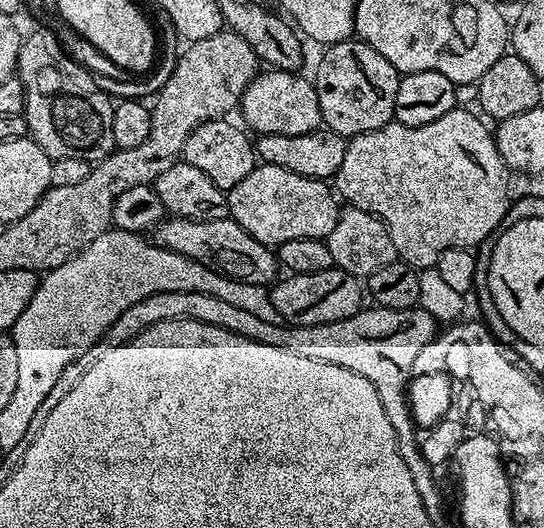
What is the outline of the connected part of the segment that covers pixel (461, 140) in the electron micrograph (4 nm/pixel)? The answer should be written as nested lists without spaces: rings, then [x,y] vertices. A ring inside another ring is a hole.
[[[456,109],[445,113],[445,117],[437,117],[437,121],[429,121],[429,125],[410,127],[392,121],[381,129],[373,129],[373,133],[355,135],[349,140],[341,169],[335,174],[334,190],[344,204],[376,215],[387,226],[402,262],[416,269],[434,267],[445,249],[475,249],[485,237],[495,235],[507,212],[509,168],[497,149],[492,128],[486,125],[474,110]]]

